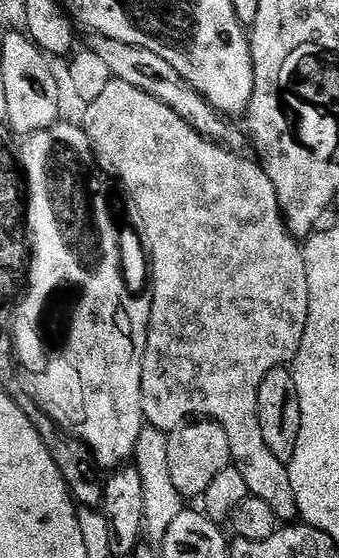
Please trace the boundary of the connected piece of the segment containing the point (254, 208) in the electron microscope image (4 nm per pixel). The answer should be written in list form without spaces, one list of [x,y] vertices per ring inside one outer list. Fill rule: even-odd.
[[[111,78],[111,81],[110,81],[110,83],[109,83],[109,85],[107,85],[107,87],[106,87],[106,88],[104,88],[104,93],[100,93],[100,97],[96,97],[96,101],[92,101],[92,102],[91,102],[91,103],[88,103],[88,105],[87,105],[87,113],[86,113],[86,114],[85,114],[85,118],[84,118],[84,123],[83,123],[83,124],[82,124],[82,125],[81,125],[81,128],[82,128],[82,129],[83,129],[83,130],[84,130],[84,131],[85,131],[85,133],[86,133],[86,135],[87,135],[87,136],[88,136],[88,137],[89,137],[89,138],[90,138],[90,141],[91,141],[91,145],[92,145],[92,146],[93,146],[93,147],[94,147],[94,149],[95,149],[95,151],[96,151],[96,152],[97,152],[97,154],[98,154],[98,155],[99,155],[99,156],[101,156],[101,158],[102,158],[102,159],[103,159],[103,160],[106,160],[106,161],[107,161],[107,159],[110,159],[110,163],[111,163],[111,165],[112,165],[112,166],[114,166],[114,169],[113,169],[113,168],[112,168],[112,171],[113,171],[113,174],[114,174],[114,175],[115,175],[115,176],[116,176],[116,179],[117,179],[117,175],[116,175],[116,174],[118,174],[118,179],[119,179],[119,181],[120,181],[120,182],[122,182],[122,187],[123,187],[123,189],[124,189],[124,190],[126,190],[126,191],[127,191],[127,193],[128,193],[128,194],[130,194],[130,203],[131,203],[131,205],[132,205],[132,206],[134,206],[134,211],[135,211],[135,213],[136,213],[136,214],[138,214],[138,223],[139,223],[139,225],[140,225],[140,226],[142,226],[142,243],[143,243],[143,245],[144,245],[144,246],[146,246],[146,251],[147,251],[147,253],[148,253],[148,254],[150,254],[150,275],[151,275],[151,277],[152,277],[152,278],[154,278],[154,295],[153,295],[153,294],[152,294],[152,302],[151,302],[151,305],[150,305],[150,331],[149,331],[149,332],[148,332],[148,334],[147,334],[147,335],[146,335],[146,356],[145,356],[145,357],[143,357],[143,358],[142,358],[142,418],[143,418],[143,420],[145,420],[145,422],[146,422],[146,423],[147,423],[147,424],[149,424],[149,426],[151,426],[151,427],[155,427],[155,428],[156,428],[156,429],[160,429],[160,430],[161,430],[161,431],[165,431],[165,432],[167,432],[167,433],[169,433],[169,432],[171,432],[171,431],[177,431],[177,430],[178,430],[178,428],[179,428],[179,427],[181,427],[181,426],[183,426],[183,424],[185,424],[185,423],[186,423],[186,422],[187,422],[187,420],[189,420],[189,419],[190,419],[190,418],[191,418],[191,417],[205,417],[205,418],[206,418],[206,419],[207,419],[207,420],[210,420],[210,421],[213,421],[213,422],[216,422],[216,423],[220,423],[220,424],[222,424],[222,428],[223,428],[223,429],[224,429],[224,433],[228,433],[228,445],[229,445],[229,446],[230,446],[230,457],[231,457],[231,460],[232,460],[232,463],[233,463],[233,466],[235,466],[235,467],[237,467],[237,468],[238,468],[238,471],[239,471],[239,473],[241,473],[241,474],[242,474],[242,476],[243,476],[243,477],[244,477],[244,481],[248,481],[248,489],[249,489],[249,490],[250,490],[250,494],[251,494],[251,496],[253,496],[253,498],[256,498],[256,499],[259,499],[259,500],[260,500],[260,501],[265,501],[265,502],[267,502],[267,504],[268,504],[268,506],[269,506],[269,507],[271,507],[271,508],[272,508],[272,513],[276,513],[276,517],[277,517],[277,518],[278,518],[278,520],[279,520],[279,521],[294,521],[294,520],[297,520],[297,519],[298,519],[298,518],[299,518],[299,514],[298,514],[298,506],[297,506],[297,505],[296,505],[296,497],[295,497],[295,496],[294,496],[294,494],[293,494],[293,493],[292,493],[292,485],[291,485],[291,484],[290,484],[290,473],[289,473],[289,470],[288,470],[288,467],[287,467],[287,464],[285,464],[285,463],[281,463],[281,461],[280,461],[280,460],[279,460],[279,459],[277,459],[277,458],[276,458],[276,457],[272,457],[272,449],[268,449],[268,445],[264,445],[264,433],[260,433],[260,421],[259,421],[259,420],[258,420],[258,390],[259,390],[259,389],[260,389],[260,381],[264,381],[264,377],[265,377],[265,376],[266,376],[266,374],[267,374],[267,373],[269,373],[269,371],[271,371],[271,369],[272,369],[272,368],[274,368],[274,367],[285,367],[285,366],[287,366],[287,365],[290,365],[290,364],[293,364],[293,361],[294,361],[294,358],[296,358],[296,357],[297,357],[297,355],[298,355],[298,350],[299,350],[299,349],[300,349],[300,341],[301,341],[301,340],[302,340],[302,338],[303,338],[303,337],[304,337],[304,329],[305,329],[305,328],[306,328],[306,326],[307,326],[307,325],[308,325],[308,273],[307,273],[307,272],[306,272],[306,257],[305,257],[305,254],[304,254],[304,251],[303,251],[303,248],[302,248],[302,247],[301,247],[301,246],[300,246],[300,243],[299,243],[299,240],[297,240],[297,239],[295,239],[295,238],[294,238],[294,236],[293,236],[293,235],[291,235],[291,233],[290,233],[290,230],[288,230],[288,228],[287,228],[287,227],[286,227],[286,222],[285,222],[285,221],[284,221],[284,217],[283,217],[283,216],[282,216],[282,210],[281,210],[281,209],[280,209],[280,205],[279,205],[279,204],[278,204],[278,198],[277,198],[277,197],[276,197],[276,189],[275,189],[275,188],[274,188],[274,186],[273,186],[273,185],[272,185],[272,181],[268,181],[268,177],[267,177],[267,176],[266,176],[266,172],[265,172],[265,171],[263,171],[263,170],[262,170],[262,168],[261,168],[261,166],[259,166],[259,164],[258,164],[258,163],[257,163],[257,162],[255,162],[255,160],[254,160],[254,159],[253,159],[253,158],[250,158],[250,159],[251,159],[251,160],[250,160],[250,159],[241,159],[241,157],[240,157],[240,156],[238,156],[238,153],[235,153],[235,152],[234,152],[234,151],[233,151],[233,150],[230,150],[230,149],[227,149],[227,148],[226,148],[226,147],[225,147],[225,146],[223,146],[223,144],[220,144],[220,143],[216,143],[216,142],[214,142],[214,140],[212,140],[212,139],[205,139],[205,138],[204,138],[204,136],[203,136],[203,135],[201,135],[201,134],[200,134],[200,132],[198,132],[198,131],[197,131],[197,129],[196,129],[196,128],[195,128],[195,127],[194,127],[194,126],[193,126],[193,125],[192,125],[192,124],[190,124],[190,122],[188,122],[188,121],[187,121],[187,119],[185,119],[185,118],[184,118],[184,117],[180,117],[180,113],[176,113],[176,112],[175,112],[175,111],[173,111],[173,110],[172,110],[172,109],[170,109],[170,108],[169,108],[169,107],[168,107],[168,105],[166,105],[166,104],[165,104],[165,103],[164,103],[164,101],[156,101],[156,97],[152,97],[152,96],[151,96],[151,95],[149,95],[149,94],[148,94],[148,93],[144,93],[144,89],[136,89],[136,85],[128,85],[128,81],[120,81],[120,80],[119,80],[119,79],[115,79],[115,78]]]

